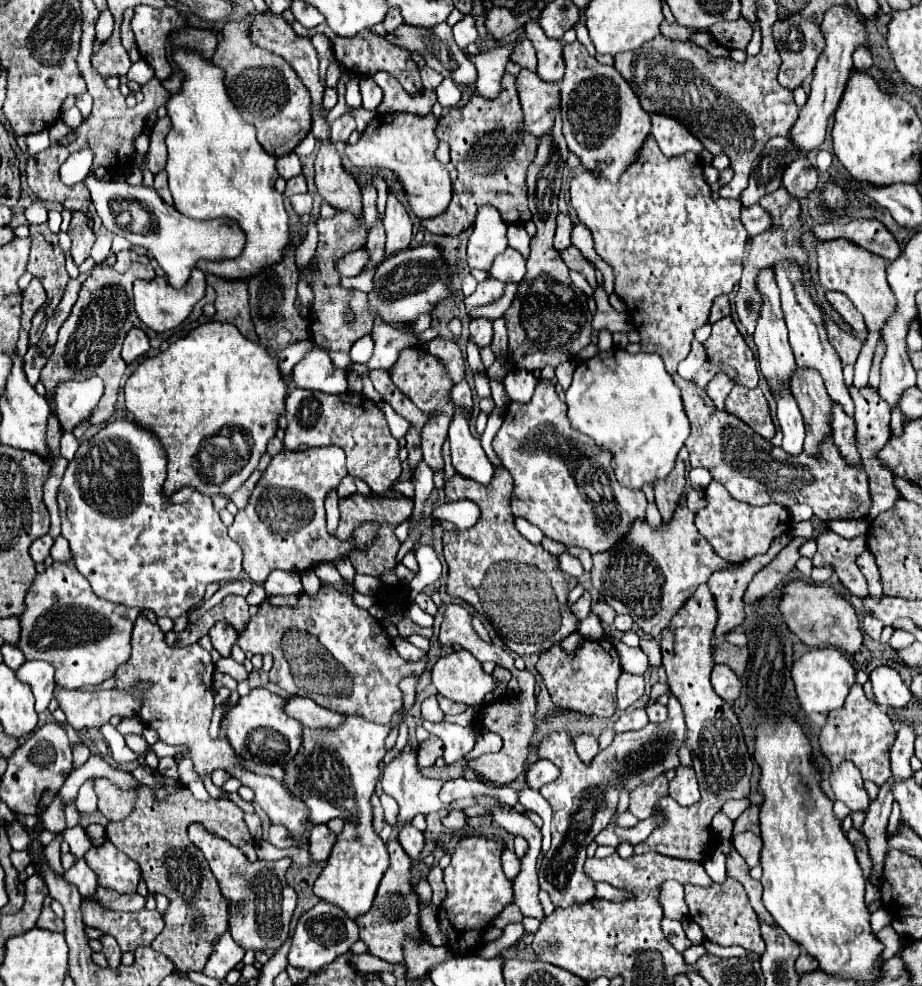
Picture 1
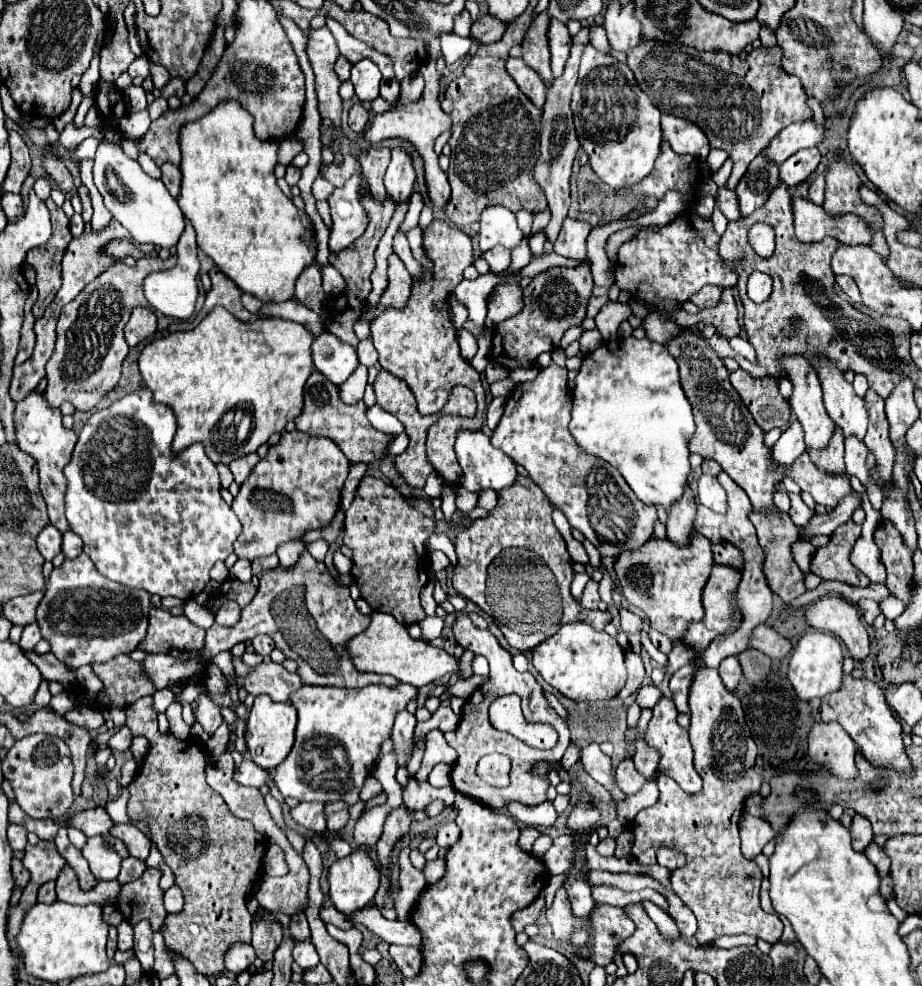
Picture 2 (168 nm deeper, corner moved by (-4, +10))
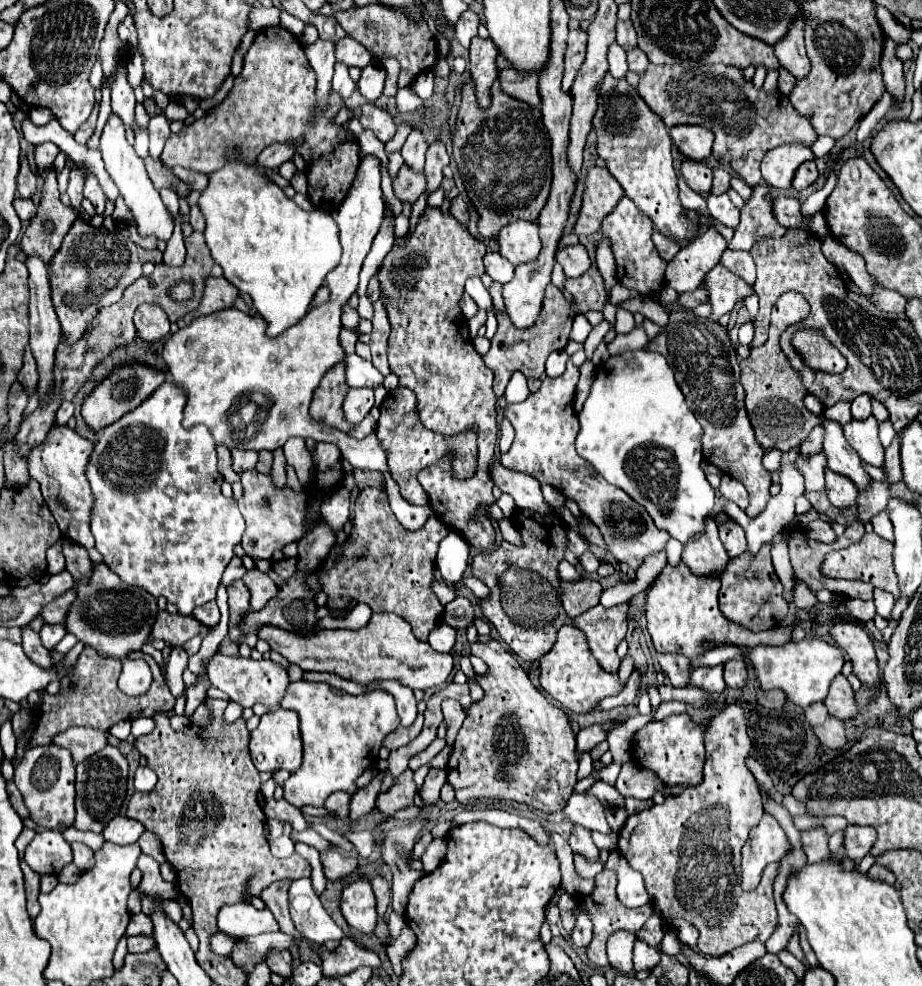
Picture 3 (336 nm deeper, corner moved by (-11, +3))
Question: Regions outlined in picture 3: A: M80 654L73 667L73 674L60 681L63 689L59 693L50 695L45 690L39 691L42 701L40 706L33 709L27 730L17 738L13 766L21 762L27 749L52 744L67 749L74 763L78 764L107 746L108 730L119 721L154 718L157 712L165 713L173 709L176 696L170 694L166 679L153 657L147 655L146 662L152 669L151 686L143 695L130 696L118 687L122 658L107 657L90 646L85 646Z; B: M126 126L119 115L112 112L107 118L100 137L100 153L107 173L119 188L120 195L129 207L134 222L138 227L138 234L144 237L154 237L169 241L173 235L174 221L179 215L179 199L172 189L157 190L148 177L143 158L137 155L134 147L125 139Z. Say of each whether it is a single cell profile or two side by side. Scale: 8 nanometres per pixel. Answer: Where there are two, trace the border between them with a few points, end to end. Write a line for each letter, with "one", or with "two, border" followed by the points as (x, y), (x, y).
A: two, border (107, 731), (89, 726), (73, 725), (59, 732), (51, 740), (52, 743)
B: two, border (160, 190), (159, 196), (173, 221)

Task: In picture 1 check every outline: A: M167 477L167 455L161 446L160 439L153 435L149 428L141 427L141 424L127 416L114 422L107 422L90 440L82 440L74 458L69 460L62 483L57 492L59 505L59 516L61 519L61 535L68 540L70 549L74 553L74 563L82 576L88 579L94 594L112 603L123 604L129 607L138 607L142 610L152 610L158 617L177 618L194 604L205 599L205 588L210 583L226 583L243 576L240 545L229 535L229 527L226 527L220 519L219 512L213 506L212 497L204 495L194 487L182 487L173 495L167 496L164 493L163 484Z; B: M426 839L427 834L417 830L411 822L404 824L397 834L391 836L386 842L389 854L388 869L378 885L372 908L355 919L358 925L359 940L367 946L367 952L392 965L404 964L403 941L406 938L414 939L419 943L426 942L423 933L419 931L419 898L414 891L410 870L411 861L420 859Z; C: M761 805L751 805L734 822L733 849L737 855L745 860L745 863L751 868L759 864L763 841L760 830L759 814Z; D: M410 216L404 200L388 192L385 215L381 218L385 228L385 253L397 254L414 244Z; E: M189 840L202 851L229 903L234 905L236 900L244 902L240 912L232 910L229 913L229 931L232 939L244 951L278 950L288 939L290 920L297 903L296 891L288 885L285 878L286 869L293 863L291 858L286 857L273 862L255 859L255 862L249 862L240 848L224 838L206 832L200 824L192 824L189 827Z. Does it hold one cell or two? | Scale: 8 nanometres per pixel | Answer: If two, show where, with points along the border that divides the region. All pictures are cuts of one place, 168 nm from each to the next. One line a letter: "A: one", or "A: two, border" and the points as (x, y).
A: one
B: two, border (396, 834), (396, 839), (400, 846), (411, 860)
C: two, border (733, 834), (749, 830), (760, 835)
D: one
E: one

